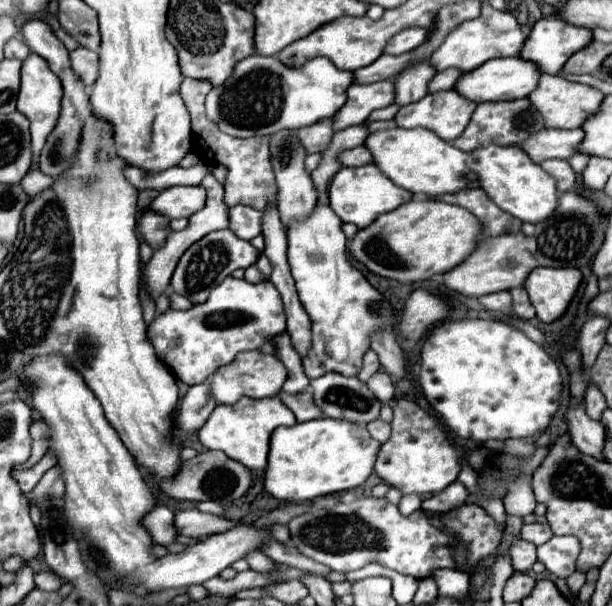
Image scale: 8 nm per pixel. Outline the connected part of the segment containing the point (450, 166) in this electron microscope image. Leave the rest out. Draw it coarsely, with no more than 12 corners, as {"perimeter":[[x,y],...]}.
{"perimeter":[[427,128],[379,130],[373,164],[413,194],[467,186],[467,152]]}

